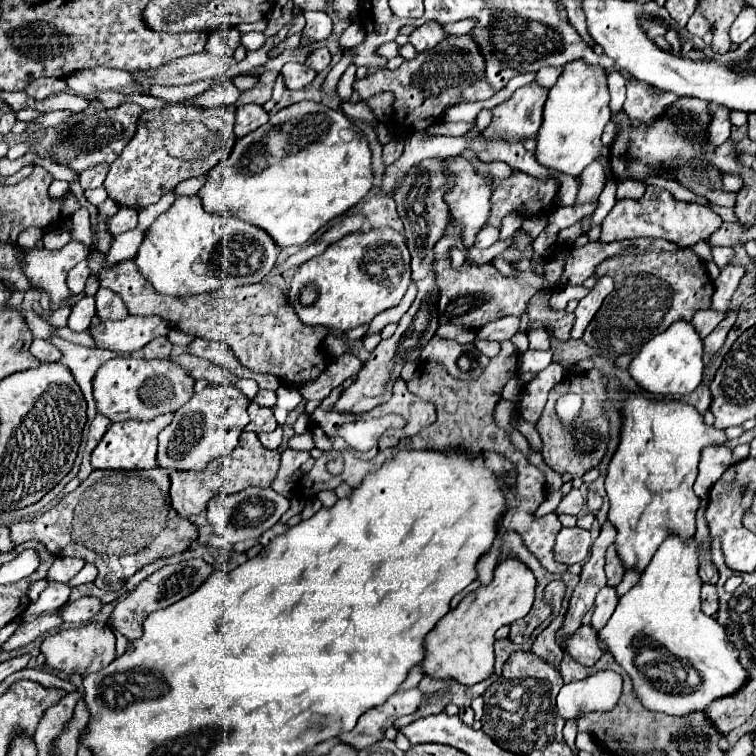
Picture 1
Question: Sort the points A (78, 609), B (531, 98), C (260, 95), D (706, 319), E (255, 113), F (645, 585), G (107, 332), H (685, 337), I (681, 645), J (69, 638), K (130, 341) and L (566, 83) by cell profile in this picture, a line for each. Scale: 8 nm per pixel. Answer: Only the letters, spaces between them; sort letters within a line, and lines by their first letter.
A
B
C
D
E
F I
G K
H
J
L

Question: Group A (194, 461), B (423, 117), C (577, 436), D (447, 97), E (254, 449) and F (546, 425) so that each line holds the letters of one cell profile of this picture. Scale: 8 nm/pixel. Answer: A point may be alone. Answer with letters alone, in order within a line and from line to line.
A
B D
C F
E

